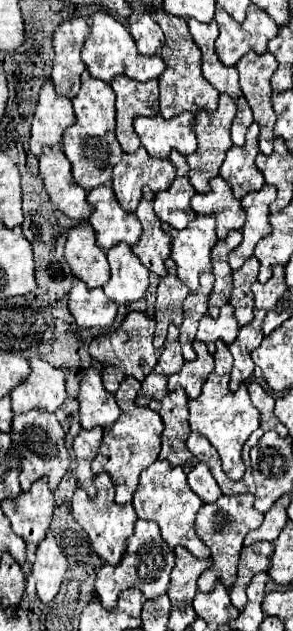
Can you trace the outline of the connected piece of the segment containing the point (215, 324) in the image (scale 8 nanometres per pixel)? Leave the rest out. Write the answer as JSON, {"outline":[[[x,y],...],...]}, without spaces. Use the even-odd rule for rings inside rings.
{"outline":[[[226,303],[220,309],[220,317],[218,319],[212,319],[210,315],[206,315],[200,321],[196,339],[206,343],[208,351],[214,353],[214,343],[218,339],[222,339],[226,345],[230,345],[236,339],[236,335],[238,335],[238,323],[236,323],[236,317],[234,317],[234,307],[230,303]]]}

